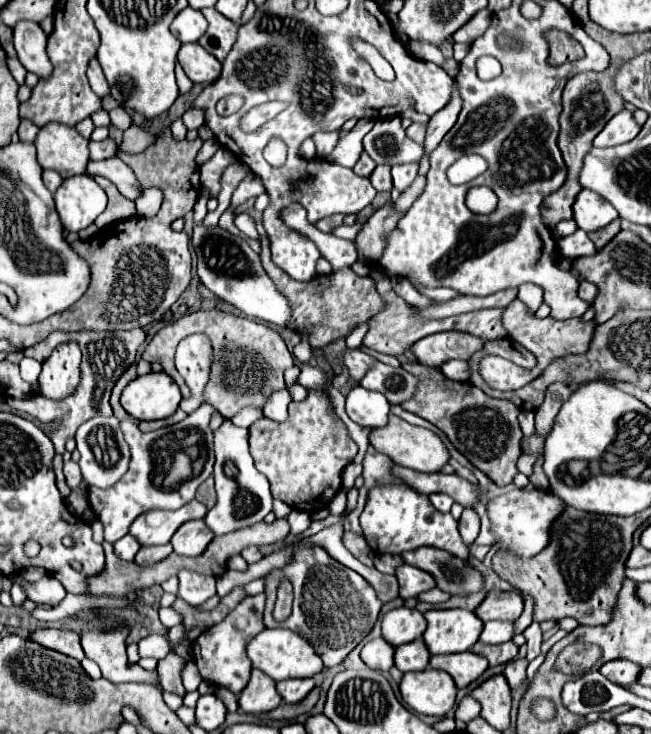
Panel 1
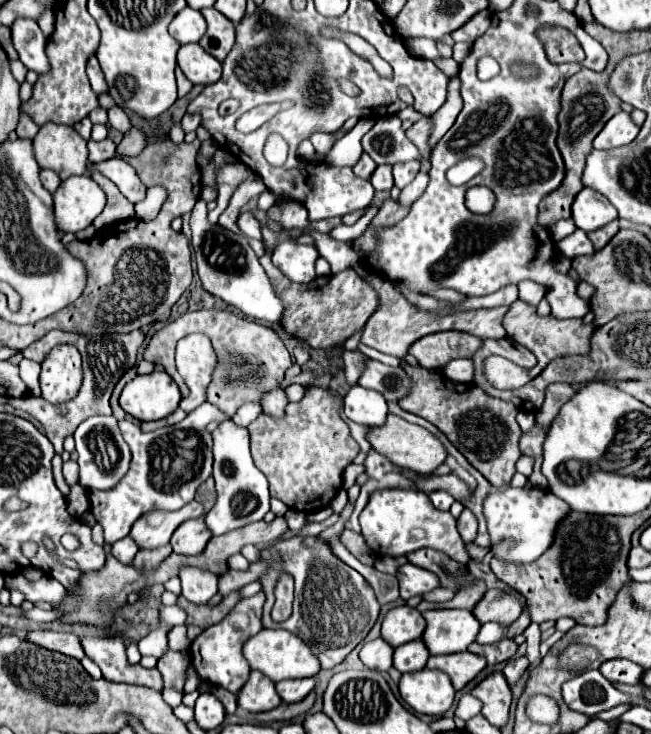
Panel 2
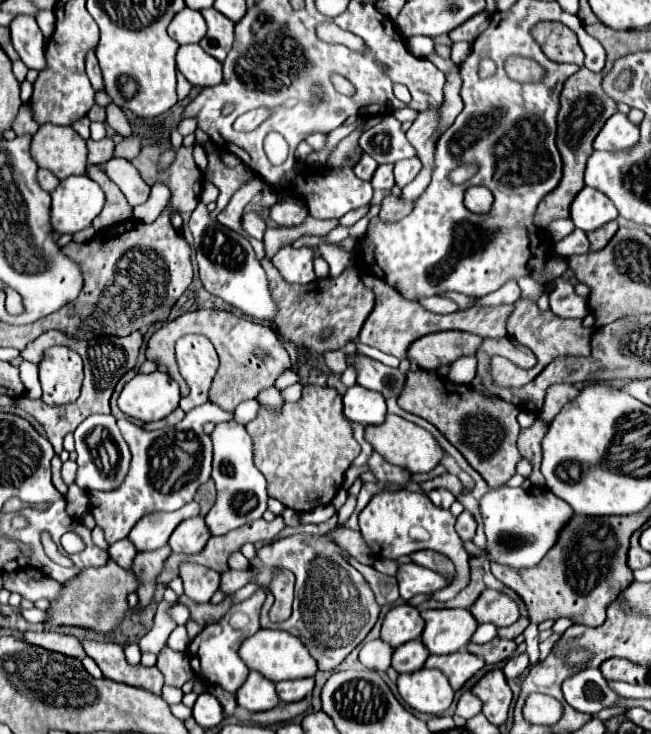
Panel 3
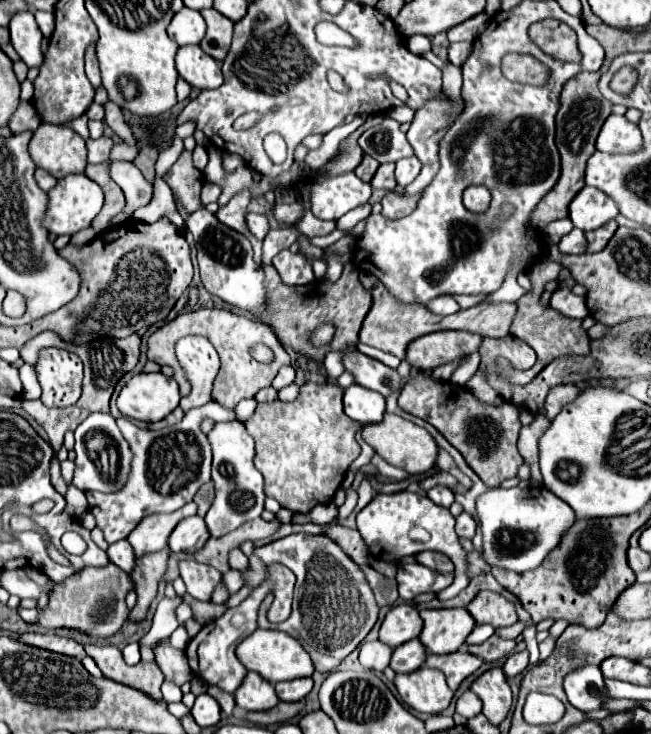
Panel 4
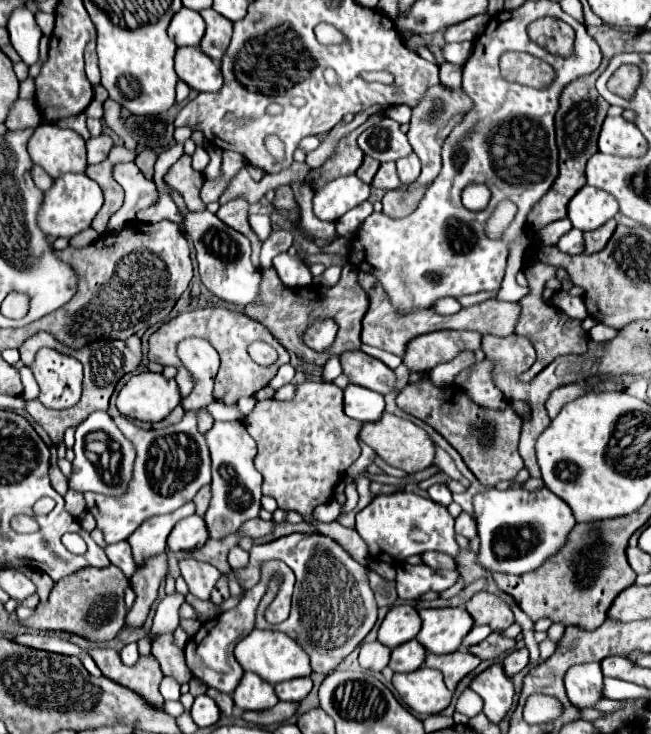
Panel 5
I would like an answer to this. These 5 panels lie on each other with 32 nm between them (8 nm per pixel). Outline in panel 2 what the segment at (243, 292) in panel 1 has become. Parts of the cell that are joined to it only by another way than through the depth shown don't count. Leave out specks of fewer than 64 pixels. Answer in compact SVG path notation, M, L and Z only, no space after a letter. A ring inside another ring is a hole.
M198 200L198 204L192 210L190 230L192 230L192 248L196 252L198 262L198 276L204 284L204 290L208 290L212 296L222 298L226 304L238 308L250 318L278 324L284 306L280 298L274 294L274 288L264 268L260 266L258 256L250 248L248 240L240 234L222 228L220 224L210 224L204 200Z

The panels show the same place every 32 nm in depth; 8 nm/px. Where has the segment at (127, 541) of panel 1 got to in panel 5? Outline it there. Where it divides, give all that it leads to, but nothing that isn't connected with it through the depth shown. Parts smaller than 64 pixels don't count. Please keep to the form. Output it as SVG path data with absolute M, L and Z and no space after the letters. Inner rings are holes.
M116 542L116 544L110 544L104 548L108 560L118 566L124 576L130 580L132 578L132 572L136 572L136 564L132 560L132 552L130 552L130 544L128 542Z

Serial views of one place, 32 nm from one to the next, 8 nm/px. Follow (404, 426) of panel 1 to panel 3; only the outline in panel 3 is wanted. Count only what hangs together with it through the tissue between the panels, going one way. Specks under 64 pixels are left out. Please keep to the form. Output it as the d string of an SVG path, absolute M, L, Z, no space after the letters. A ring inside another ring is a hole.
M386 414L386 420L382 424L366 426L364 438L384 460L408 470L410 474L430 472L440 464L440 458L442 458L442 448L428 430L424 430L424 428L420 428L420 426L400 418L396 414Z

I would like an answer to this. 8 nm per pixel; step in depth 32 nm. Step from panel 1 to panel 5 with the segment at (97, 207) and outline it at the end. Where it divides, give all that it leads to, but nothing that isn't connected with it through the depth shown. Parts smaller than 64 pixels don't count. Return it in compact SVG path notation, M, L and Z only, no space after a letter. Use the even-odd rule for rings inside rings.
M64 174L54 180L52 188L44 192L44 204L40 208L40 230L50 238L72 238L78 232L90 228L94 216L102 208L102 190L86 174Z

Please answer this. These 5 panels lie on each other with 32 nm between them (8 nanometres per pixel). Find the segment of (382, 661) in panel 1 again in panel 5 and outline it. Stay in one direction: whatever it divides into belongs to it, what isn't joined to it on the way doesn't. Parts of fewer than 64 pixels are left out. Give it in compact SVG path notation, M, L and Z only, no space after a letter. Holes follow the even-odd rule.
M364 642L360 646L360 666L370 672L380 672L384 666L388 666L390 660L390 648L380 642Z

